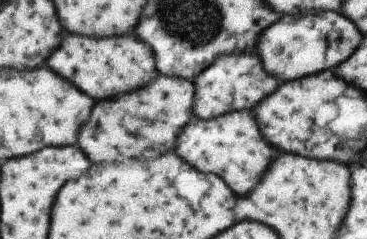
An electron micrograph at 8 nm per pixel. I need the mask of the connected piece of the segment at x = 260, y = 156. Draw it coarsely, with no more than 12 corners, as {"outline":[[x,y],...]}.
{"outline":[[249,110],[196,116],[176,154],[238,196],[278,150]]}

